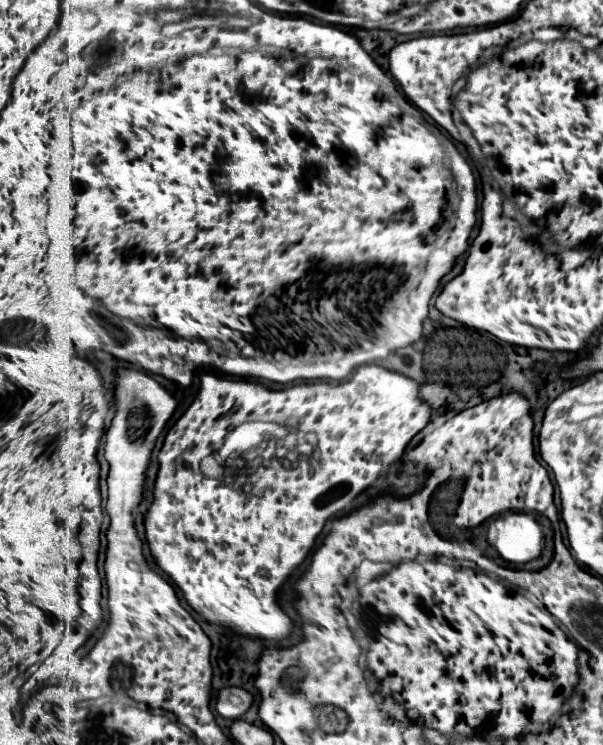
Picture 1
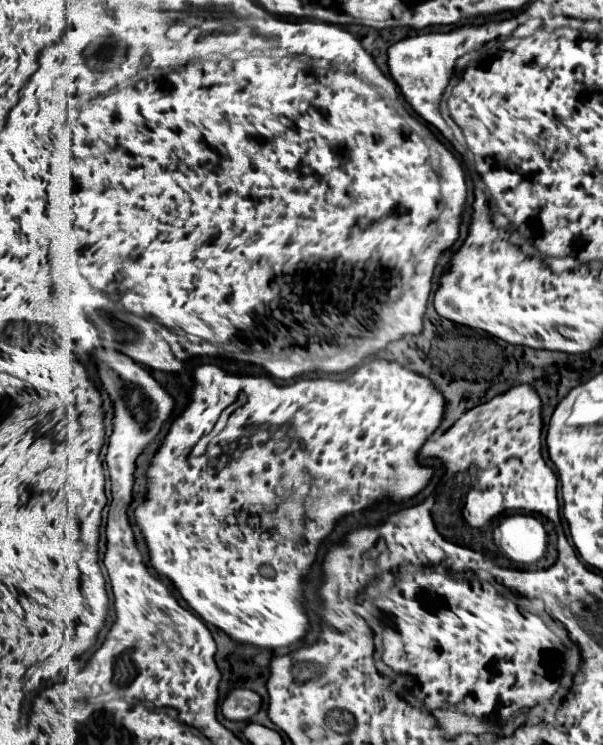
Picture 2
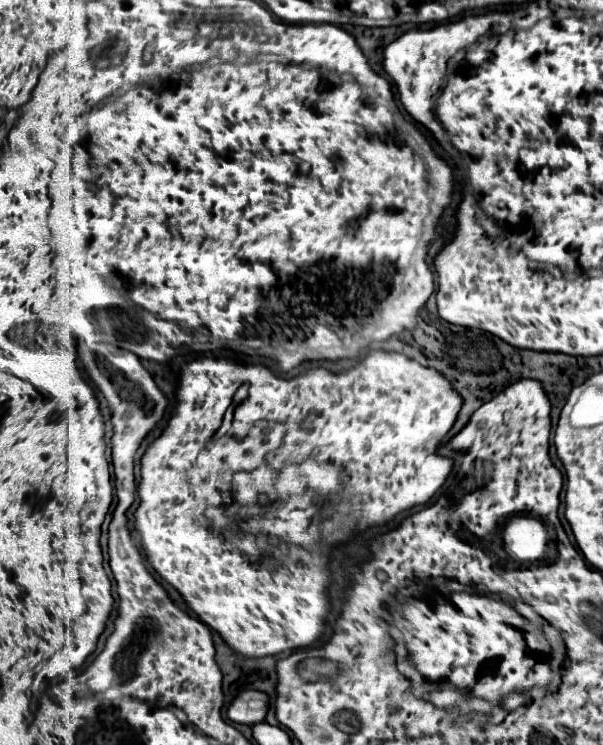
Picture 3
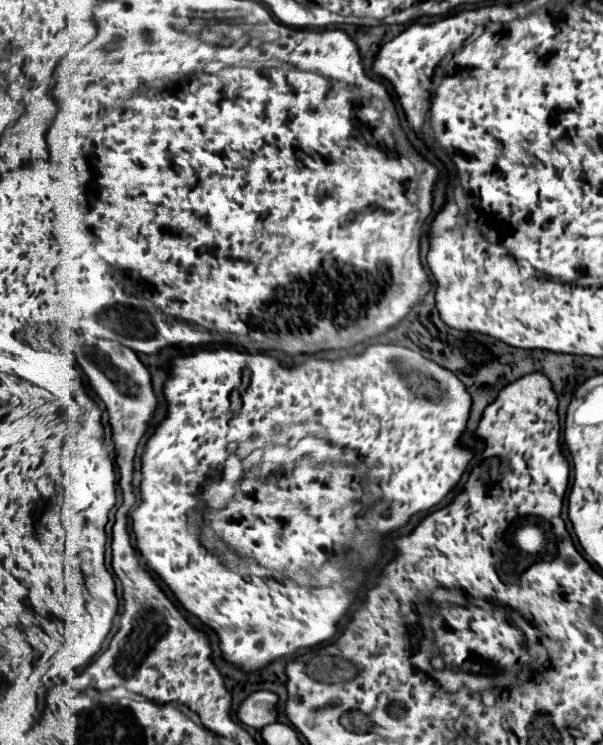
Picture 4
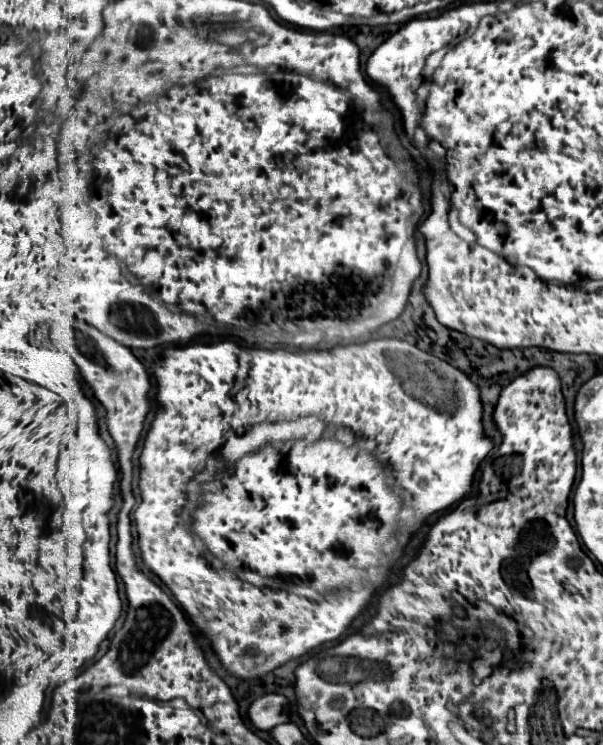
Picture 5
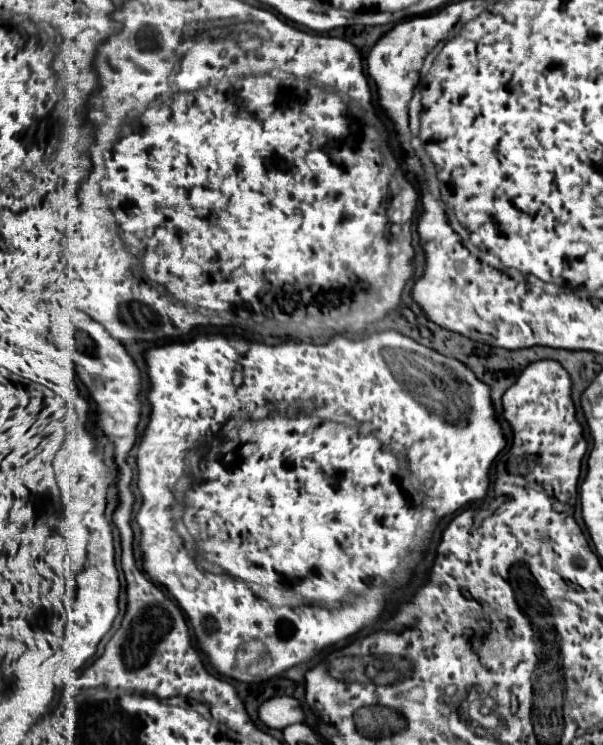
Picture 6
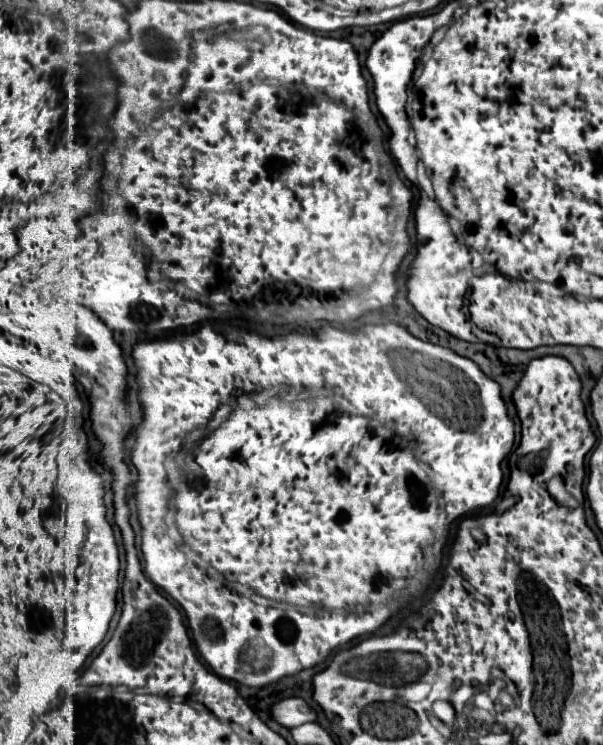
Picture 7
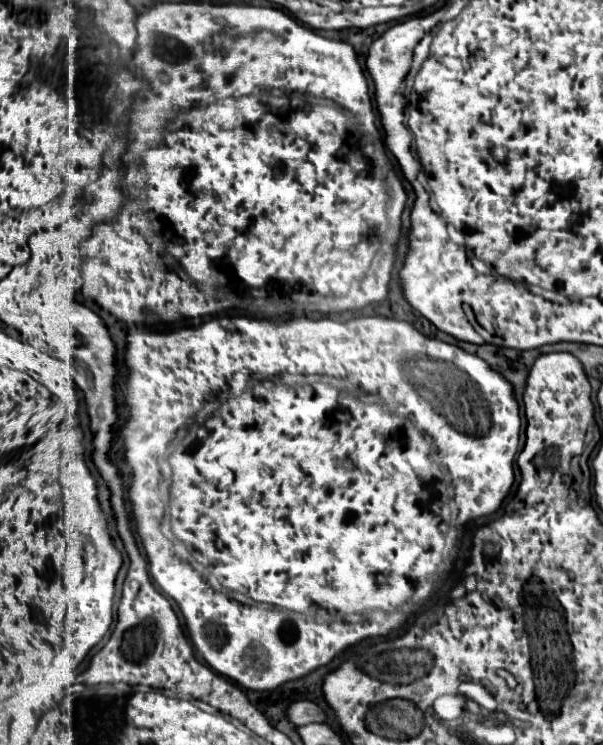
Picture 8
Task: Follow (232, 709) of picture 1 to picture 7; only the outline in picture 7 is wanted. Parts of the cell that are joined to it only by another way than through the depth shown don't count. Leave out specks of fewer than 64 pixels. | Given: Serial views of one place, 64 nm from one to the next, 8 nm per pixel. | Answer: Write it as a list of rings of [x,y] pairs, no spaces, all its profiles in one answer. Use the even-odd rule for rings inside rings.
[[[284,698],[270,708],[270,716],[284,728],[294,728],[316,720],[316,712],[302,698]]]

